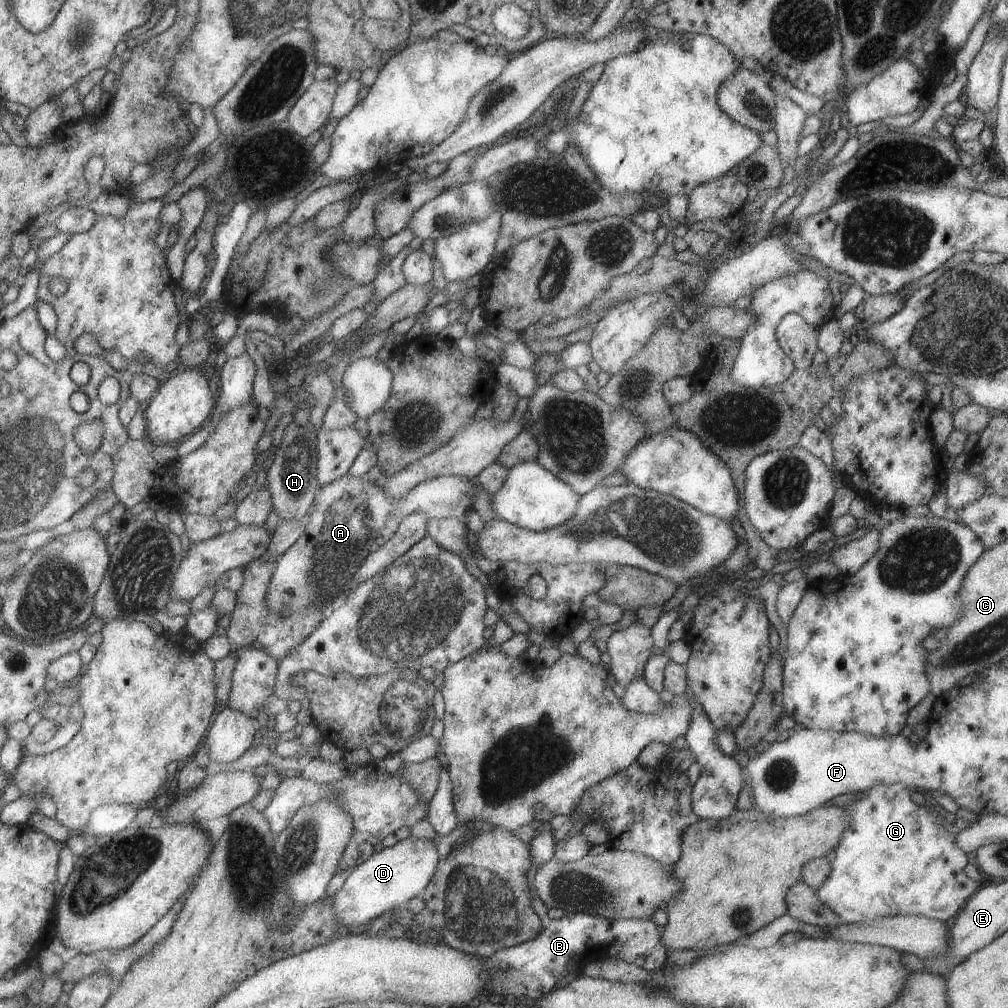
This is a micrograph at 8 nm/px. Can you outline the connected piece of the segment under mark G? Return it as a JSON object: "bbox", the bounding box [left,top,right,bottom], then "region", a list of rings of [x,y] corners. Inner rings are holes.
{"bbox":[816,783,978,923],"region":[[[895,783],[889,784],[889,786],[873,786],[869,790],[858,792],[857,798],[852,804],[845,806],[845,814],[849,816],[849,822],[847,828],[843,830],[841,838],[835,847],[835,858],[830,862],[831,870],[827,874],[827,878],[823,879],[823,884],[817,888],[816,896],[821,900],[821,904],[824,904],[829,910],[832,910],[842,922],[846,923],[859,923],[865,922],[865,920],[873,920],[877,917],[889,917],[899,915],[917,915],[928,919],[939,920],[944,922],[949,918],[953,918],[960,908],[967,902],[968,898],[978,889],[977,884],[973,882],[973,879],[968,878],[963,872],[963,867],[967,864],[967,858],[965,854],[957,848],[953,835],[943,827],[944,819],[931,808],[927,808],[925,805],[919,806],[911,800],[909,797],[911,790],[902,786],[902,784]]]}

